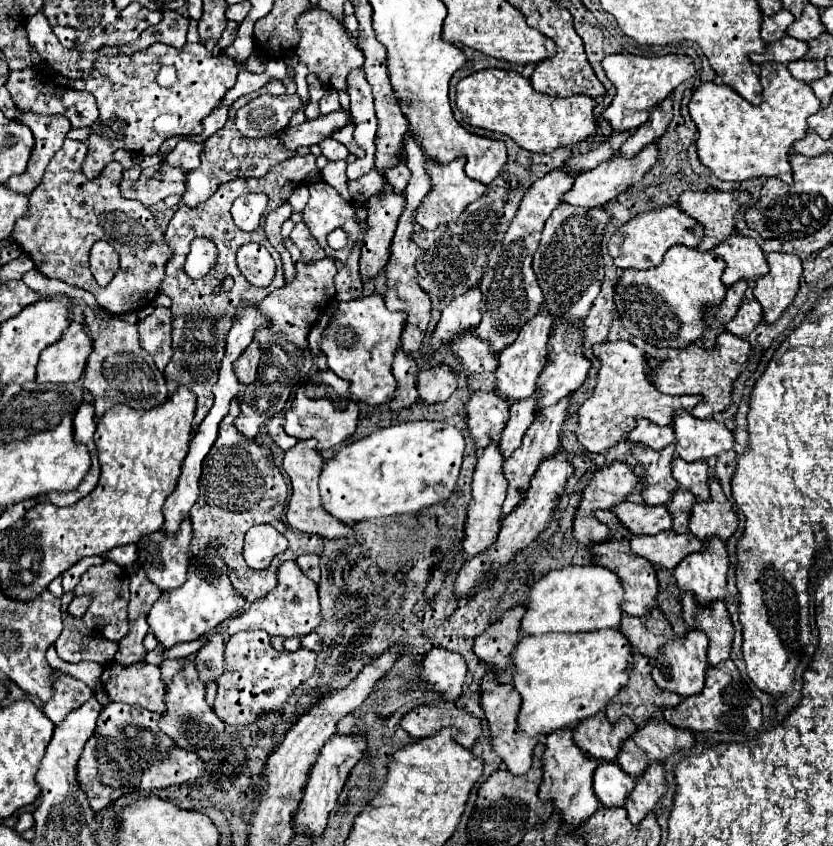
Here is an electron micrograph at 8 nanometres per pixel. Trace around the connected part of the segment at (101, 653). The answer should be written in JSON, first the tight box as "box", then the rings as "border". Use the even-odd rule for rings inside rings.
{"box":[56,592,118,664],"border":[[[66,592],[61,597],[62,622],[64,630],[60,638],[56,640],[56,652],[62,660],[66,662],[82,662],[82,660],[92,660],[98,664],[108,664],[118,648],[118,642],[100,638],[98,632],[92,632],[86,628],[86,624],[80,618],[72,618],[66,608],[74,594]]]}

